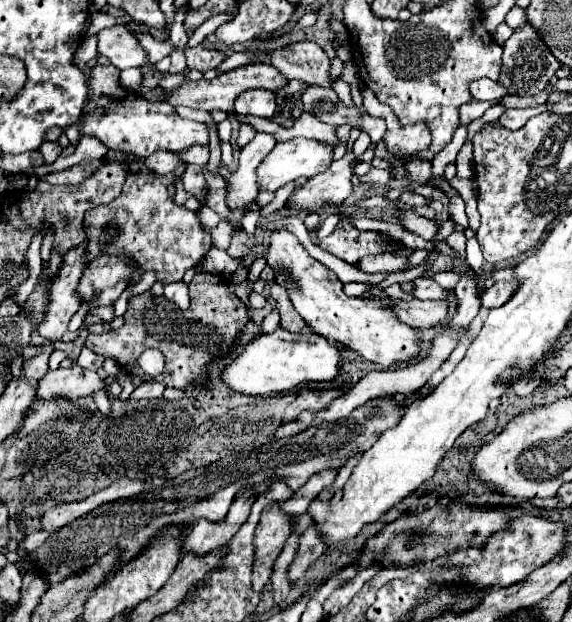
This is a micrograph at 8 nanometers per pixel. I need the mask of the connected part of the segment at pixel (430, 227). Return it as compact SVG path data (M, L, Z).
M397 210L397 213L401 216L401 223L404 228L423 236L425 240L433 240L433 234L437 230L437 225L434 221L418 216L412 210Z

